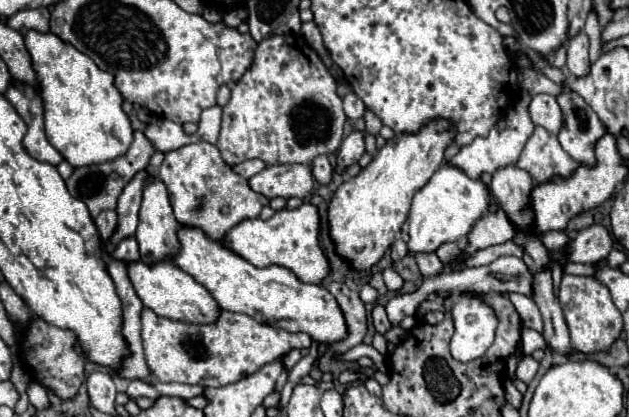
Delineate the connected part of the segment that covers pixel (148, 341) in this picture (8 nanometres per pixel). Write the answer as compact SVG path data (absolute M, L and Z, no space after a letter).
M150 308L142 310L142 340L148 368L162 382L182 382L196 386L226 386L242 376L254 374L260 366L288 354L292 348L310 348L308 334L292 334L282 328L258 324L246 314L224 310L214 324L186 324L156 316Z

